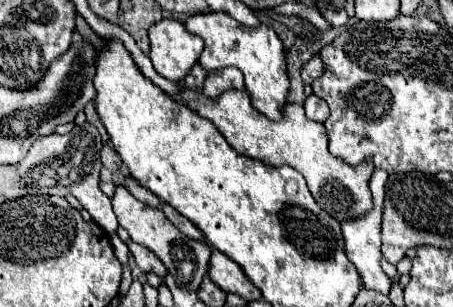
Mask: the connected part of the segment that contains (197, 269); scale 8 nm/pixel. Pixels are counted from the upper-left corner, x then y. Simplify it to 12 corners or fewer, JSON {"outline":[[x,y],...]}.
{"outline":[[124,185],[112,209],[130,239],[156,253],[178,287],[198,289],[212,247],[186,239]]}

